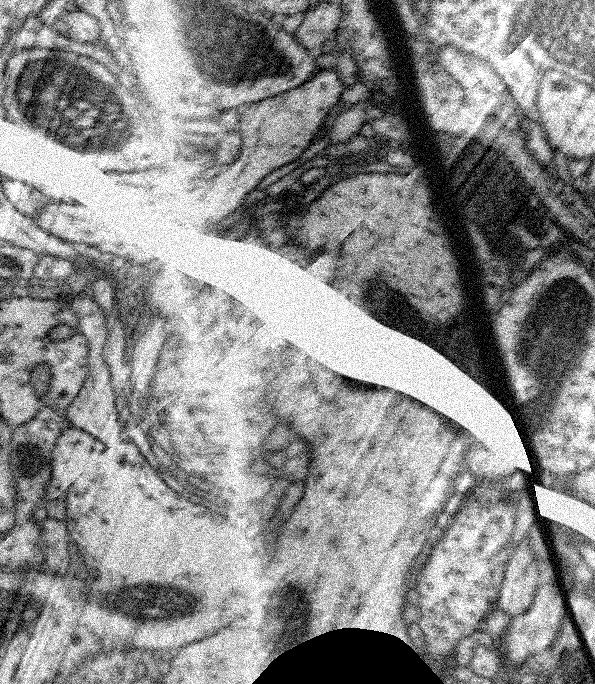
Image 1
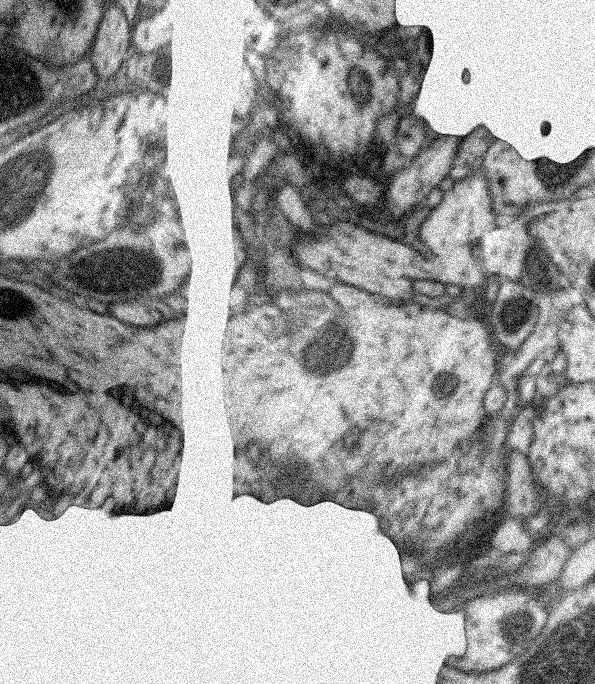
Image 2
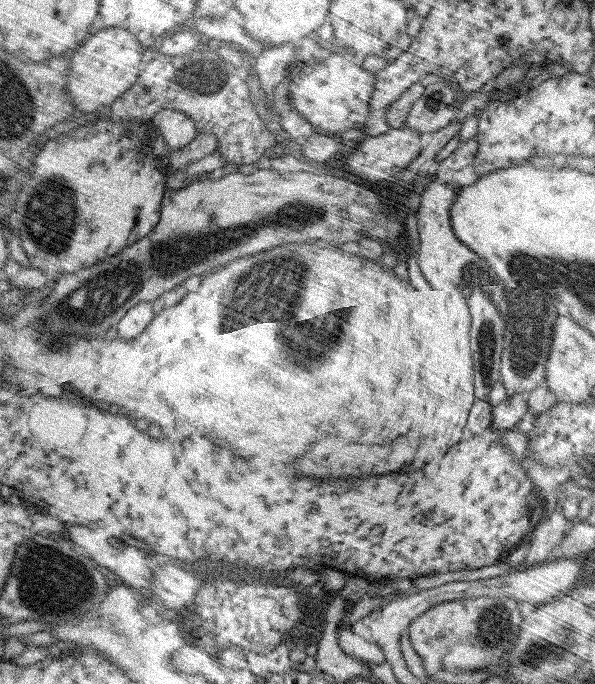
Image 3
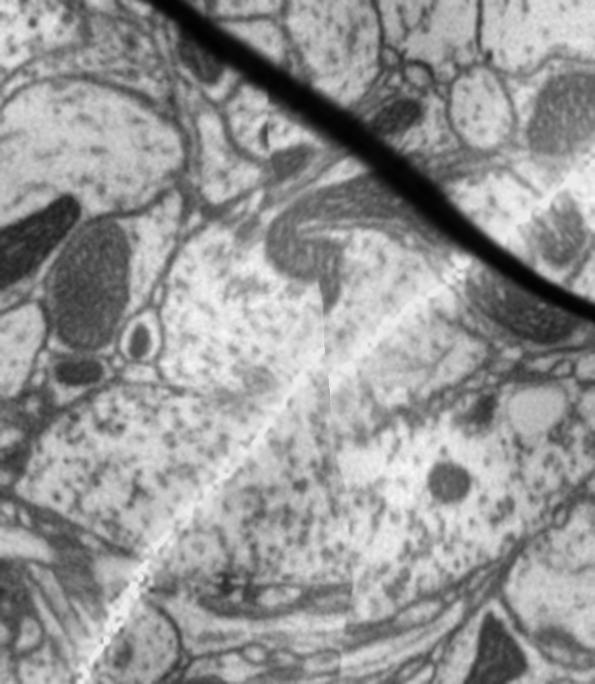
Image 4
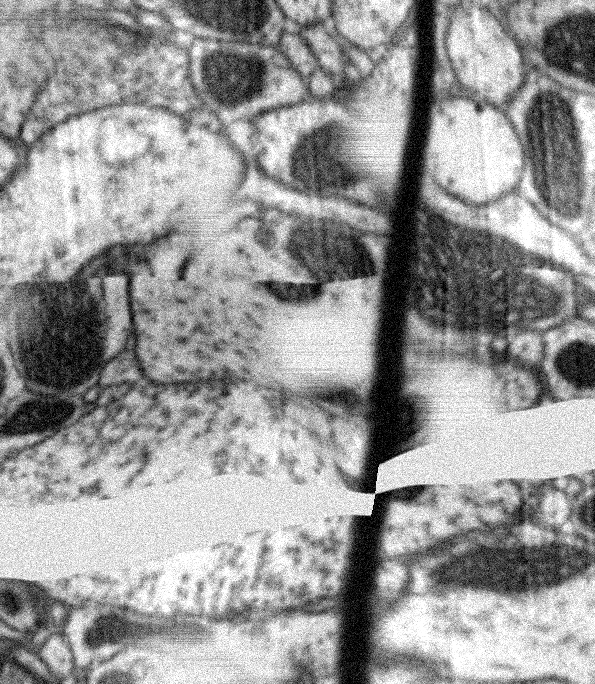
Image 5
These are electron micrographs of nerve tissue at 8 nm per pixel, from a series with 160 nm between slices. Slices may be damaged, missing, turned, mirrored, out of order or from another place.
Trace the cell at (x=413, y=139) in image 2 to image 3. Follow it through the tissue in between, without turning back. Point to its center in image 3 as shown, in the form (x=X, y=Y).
(x=396, y=115)

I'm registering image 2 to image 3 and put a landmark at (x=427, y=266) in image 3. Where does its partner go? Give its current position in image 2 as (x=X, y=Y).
(x=487, y=281)

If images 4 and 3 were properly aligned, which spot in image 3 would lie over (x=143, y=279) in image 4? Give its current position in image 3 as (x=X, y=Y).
(x=487, y=301)

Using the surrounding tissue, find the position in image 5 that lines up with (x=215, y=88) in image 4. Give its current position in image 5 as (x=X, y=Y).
(x=229, y=105)

